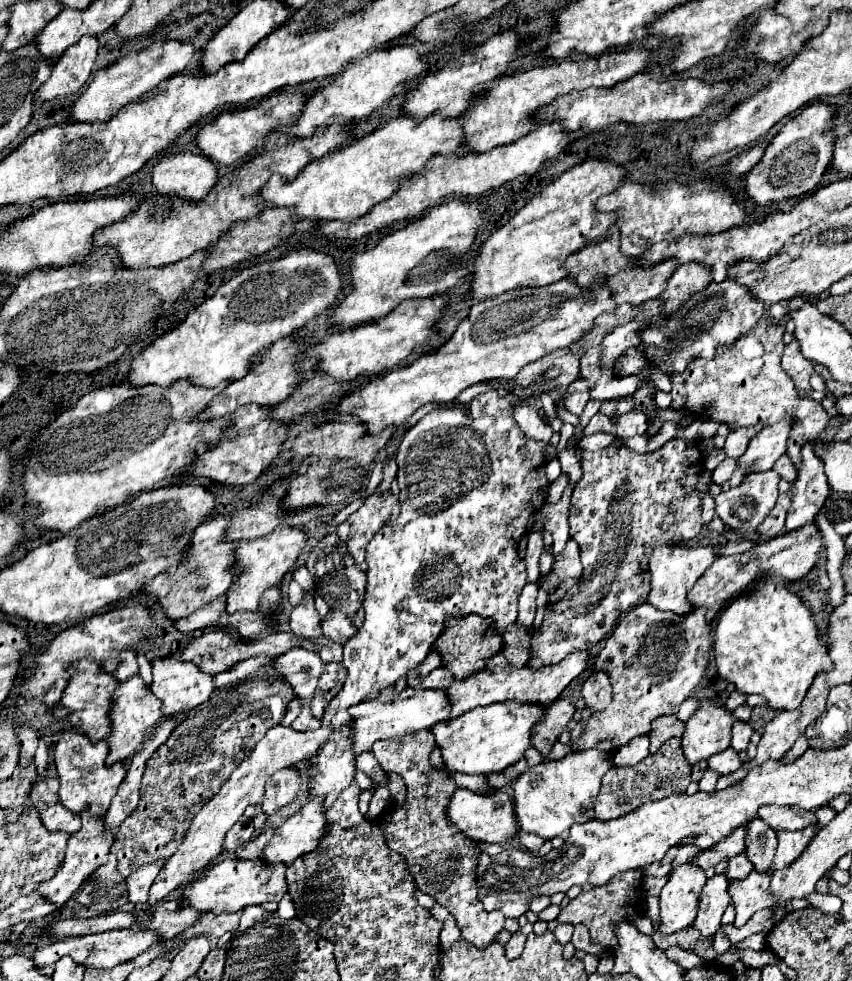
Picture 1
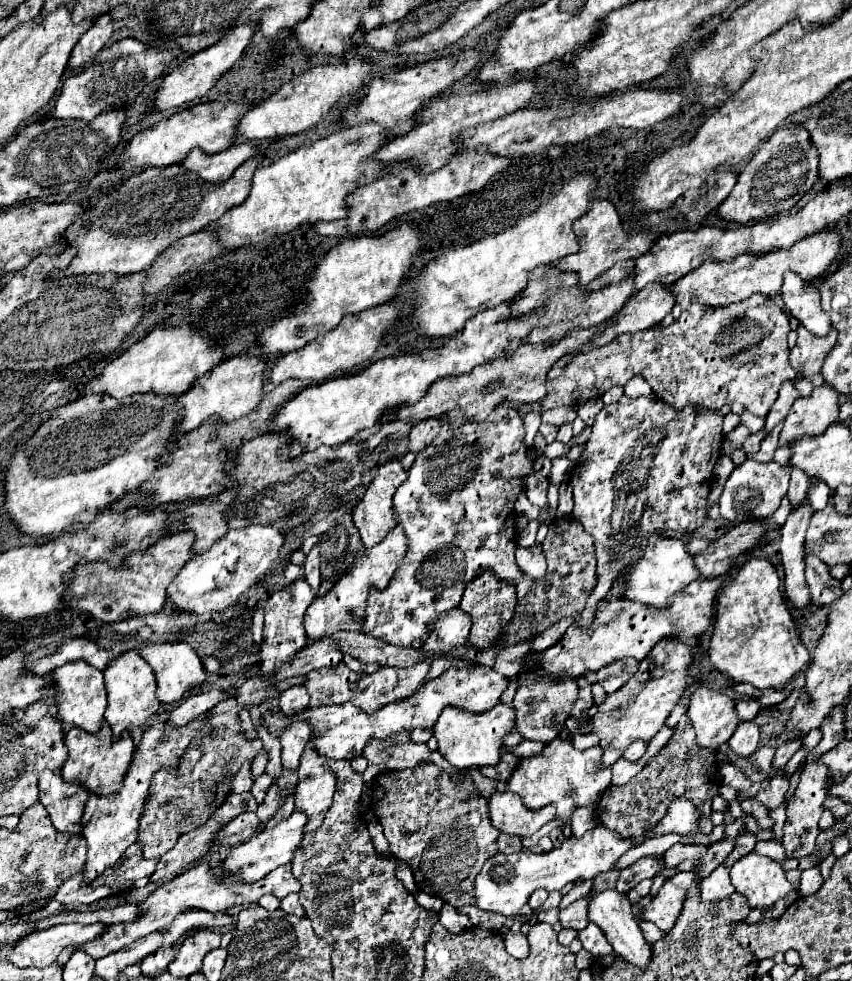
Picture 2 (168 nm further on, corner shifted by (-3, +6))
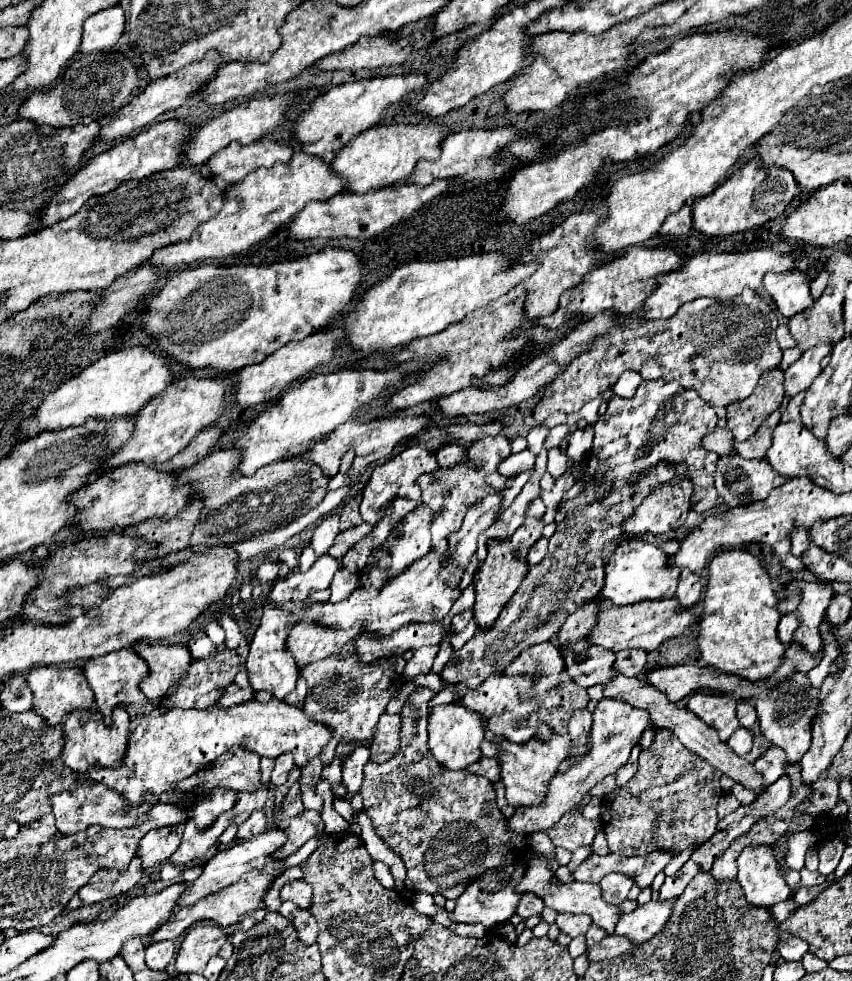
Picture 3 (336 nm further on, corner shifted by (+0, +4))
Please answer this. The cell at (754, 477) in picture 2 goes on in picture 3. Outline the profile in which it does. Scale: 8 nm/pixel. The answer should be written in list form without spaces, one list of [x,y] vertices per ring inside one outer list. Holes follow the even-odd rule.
[[[720,455],[714,479],[726,507],[764,501],[772,489],[788,481],[780,477],[772,465],[768,465],[768,461],[744,459],[740,455],[734,455],[732,459],[730,455]]]

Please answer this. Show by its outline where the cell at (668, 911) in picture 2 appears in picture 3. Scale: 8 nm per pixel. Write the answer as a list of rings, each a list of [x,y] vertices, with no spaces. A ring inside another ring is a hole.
[[[650,901],[636,907],[632,913],[622,915],[616,923],[614,935],[626,937],[632,943],[644,943],[662,931],[670,919],[674,901]]]

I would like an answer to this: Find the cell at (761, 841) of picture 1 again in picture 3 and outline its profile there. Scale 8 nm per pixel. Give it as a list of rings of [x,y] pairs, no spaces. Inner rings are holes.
[[[736,783],[734,787],[732,787],[732,793],[738,797],[738,801],[742,801],[744,805],[750,805],[754,799],[756,799],[756,793],[752,793],[750,789],[746,789],[744,785],[740,785],[740,783]]]

